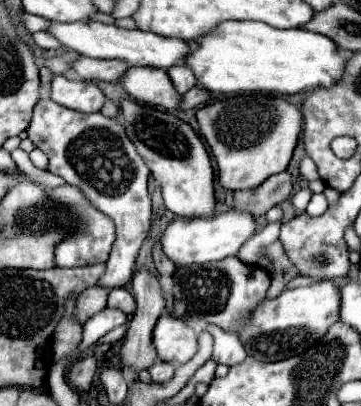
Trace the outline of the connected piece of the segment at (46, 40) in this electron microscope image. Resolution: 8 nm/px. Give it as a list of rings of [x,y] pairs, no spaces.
[[[39,31],[32,34],[34,43],[42,49],[60,49],[62,45],[49,33]]]

